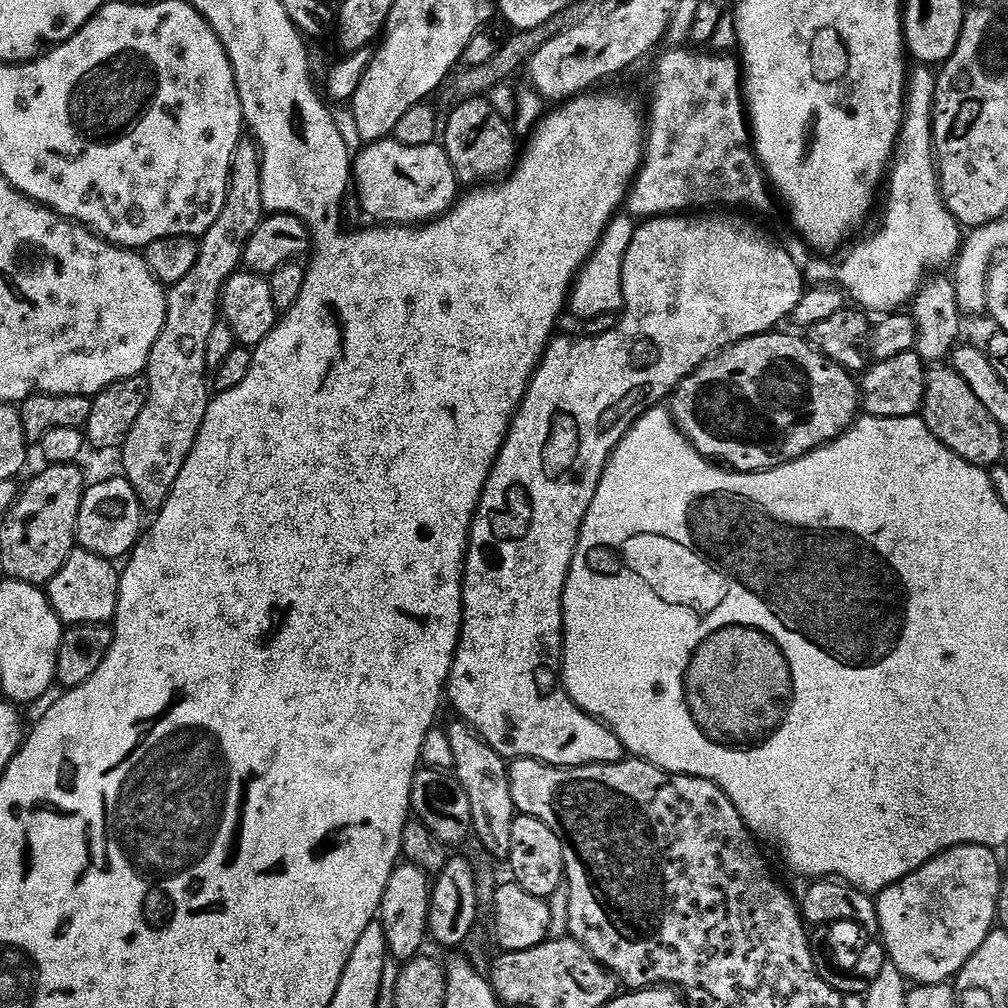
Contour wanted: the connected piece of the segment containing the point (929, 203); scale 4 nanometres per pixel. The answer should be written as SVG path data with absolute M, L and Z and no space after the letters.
M920 66L916 70L906 80L904 124L900 127L900 137L886 176L888 205L884 208L884 225L873 236L857 239L842 254L845 255L840 262L830 261L832 259L824 256L812 256L802 266L809 285L836 283L853 305L872 314L891 314L903 309L920 291L926 273L951 259L953 261L959 255L962 243L961 225L944 204L935 169L932 101L936 99L937 73L928 66Z

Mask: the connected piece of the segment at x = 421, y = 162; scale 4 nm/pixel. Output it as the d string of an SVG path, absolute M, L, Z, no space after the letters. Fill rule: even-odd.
M394 138L387 140L374 140L363 145L364 149L360 153L355 153L354 156L354 196L360 199L360 208L369 216L369 221L379 222L384 226L419 226L427 224L444 215L458 199L458 181L454 174L454 166L450 166L450 158L446 154L446 150L439 143L427 144L426 146L406 146L402 142L398 142Z

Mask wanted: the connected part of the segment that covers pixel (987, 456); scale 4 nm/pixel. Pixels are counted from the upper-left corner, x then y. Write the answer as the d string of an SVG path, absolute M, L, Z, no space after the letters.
M950 366L927 369L922 415L926 426L930 426L930 434L934 434L934 438L938 438L938 442L946 445L951 452L958 454L958 458L985 470L1005 459L1005 429L994 422L994 418L990 418L990 410L978 402L978 394L966 386L966 378L959 376Z

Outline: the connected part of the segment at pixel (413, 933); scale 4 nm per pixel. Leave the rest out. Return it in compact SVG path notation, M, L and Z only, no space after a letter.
M397 863L390 874L390 882L386 882L386 894L382 894L378 921L385 932L387 955L397 962L407 962L421 955L425 951L424 940L429 939L428 915L432 885L430 876L422 869L420 864Z

